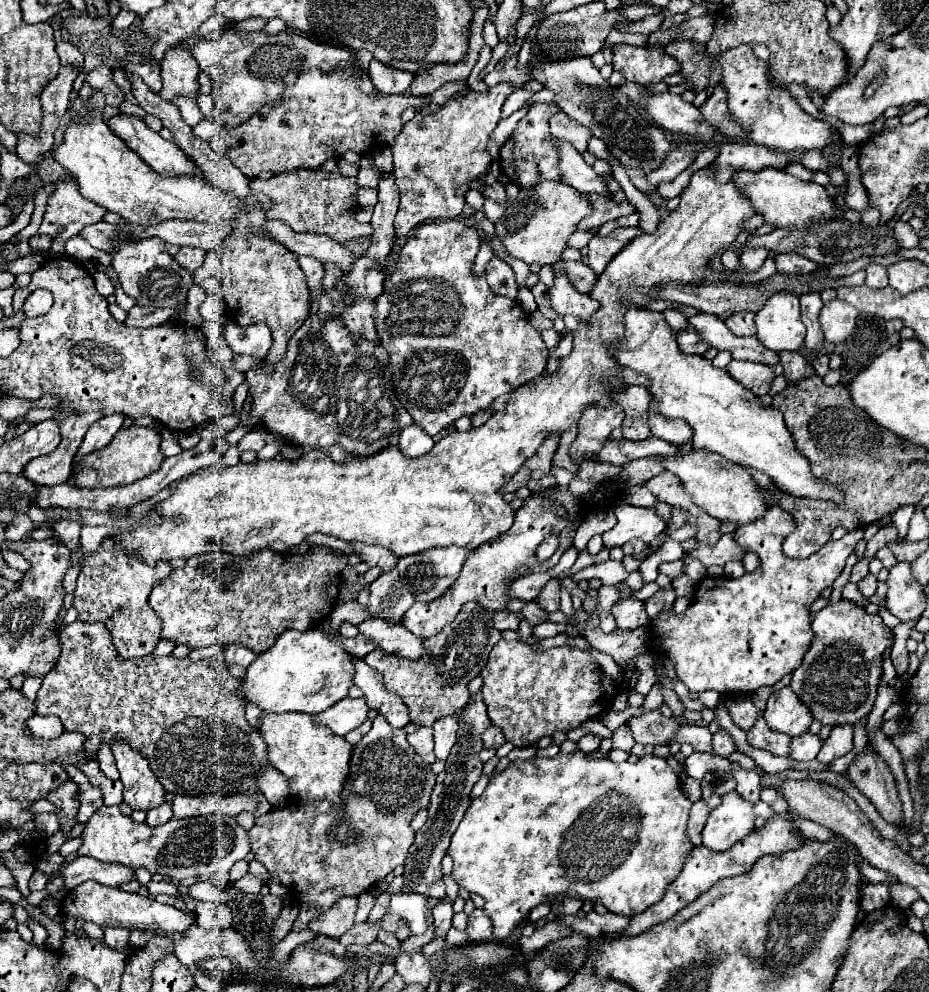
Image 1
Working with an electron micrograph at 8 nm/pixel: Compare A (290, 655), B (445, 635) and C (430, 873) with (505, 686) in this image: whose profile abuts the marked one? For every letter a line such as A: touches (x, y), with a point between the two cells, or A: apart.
A: apart
B: touches (489, 655)
C: touches (485, 708)

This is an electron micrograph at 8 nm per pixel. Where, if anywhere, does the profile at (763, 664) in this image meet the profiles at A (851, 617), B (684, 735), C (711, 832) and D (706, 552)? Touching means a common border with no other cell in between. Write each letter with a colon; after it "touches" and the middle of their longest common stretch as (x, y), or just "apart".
A: touches (809, 643)
B: apart
C: apart
D: touches (737, 543)

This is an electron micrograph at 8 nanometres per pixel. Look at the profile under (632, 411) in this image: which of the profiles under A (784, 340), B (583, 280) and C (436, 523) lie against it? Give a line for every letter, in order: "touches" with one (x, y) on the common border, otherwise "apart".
A: apart
B: apart
C: touches (612, 387)

